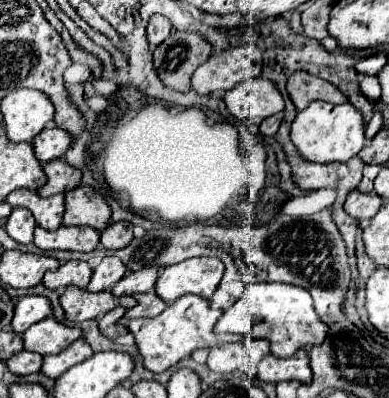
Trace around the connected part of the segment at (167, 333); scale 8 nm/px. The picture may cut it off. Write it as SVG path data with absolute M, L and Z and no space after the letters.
M182 295L174 303L170 303L160 315L150 319L122 319L120 323L128 327L130 333L136 337L136 345L144 357L146 369L154 373L162 373L168 367L176 365L180 359L192 355L194 349L200 347L214 347L218 343L234 343L242 341L242 335L236 333L214 333L214 325L220 319L222 309L212 309L210 301L198 295Z

